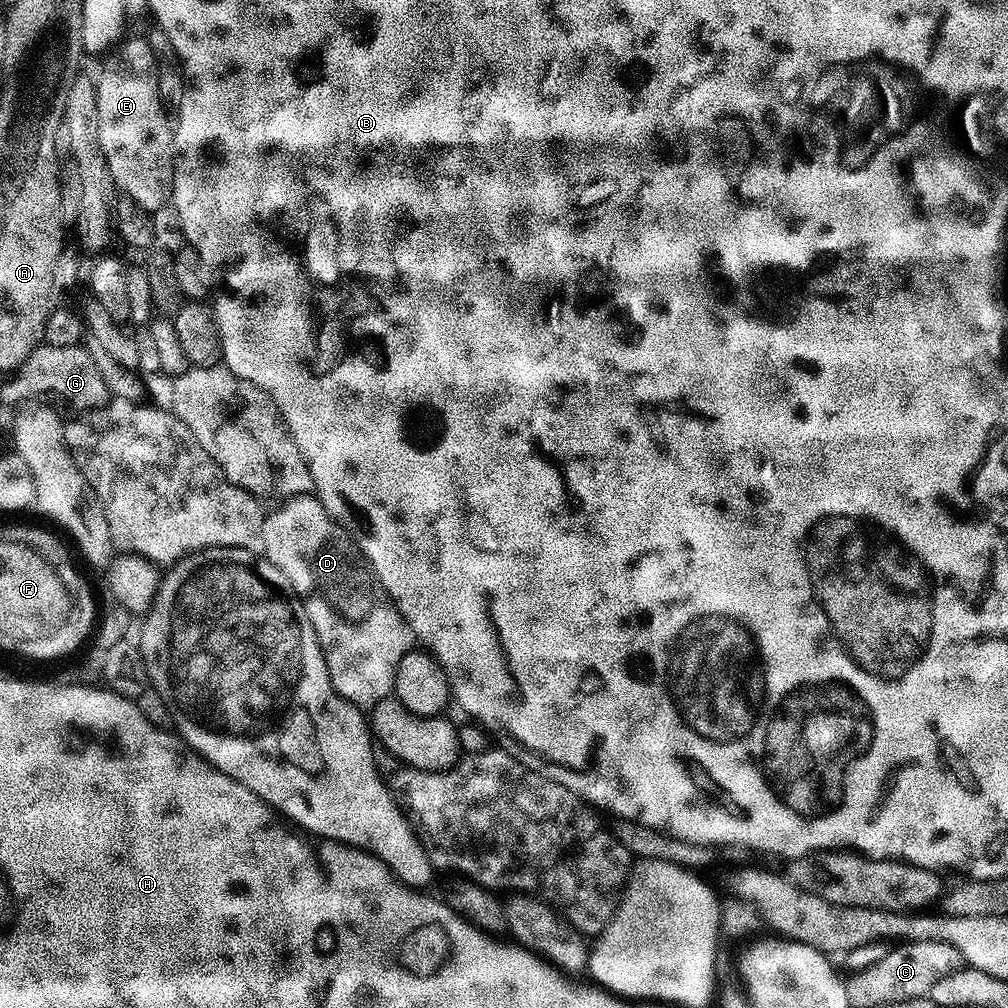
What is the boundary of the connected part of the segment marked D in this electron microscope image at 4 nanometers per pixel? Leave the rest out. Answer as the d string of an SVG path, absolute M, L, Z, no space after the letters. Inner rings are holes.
M315 495L290 496L281 504L284 504L281 508L265 515L262 554L271 564L278 566L282 574L286 574L288 587L306 601L310 626L314 626L334 690L357 708L371 710L377 702L393 695L398 662L402 662L405 654L414 648L410 626L361 556L357 541L332 519Z

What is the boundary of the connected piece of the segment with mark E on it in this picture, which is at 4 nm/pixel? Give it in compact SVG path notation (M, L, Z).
M147 39L127 40L108 56L113 55L94 81L98 142L102 142L102 154L106 154L106 166L113 184L123 195L152 213L172 199L176 169L174 124L158 90L160 69L154 50Z

